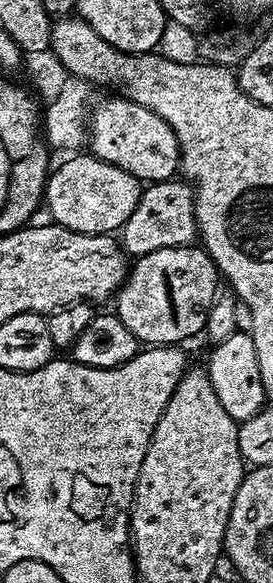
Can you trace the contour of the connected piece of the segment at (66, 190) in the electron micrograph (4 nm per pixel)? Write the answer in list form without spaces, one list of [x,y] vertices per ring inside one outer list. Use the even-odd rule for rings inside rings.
[[[78,153],[67,163],[62,163],[53,168],[46,183],[44,207],[50,211],[53,222],[59,227],[67,227],[76,233],[89,235],[108,235],[117,232],[132,217],[132,209],[140,201],[144,187],[132,173],[120,169],[103,159],[96,159],[89,153]]]

